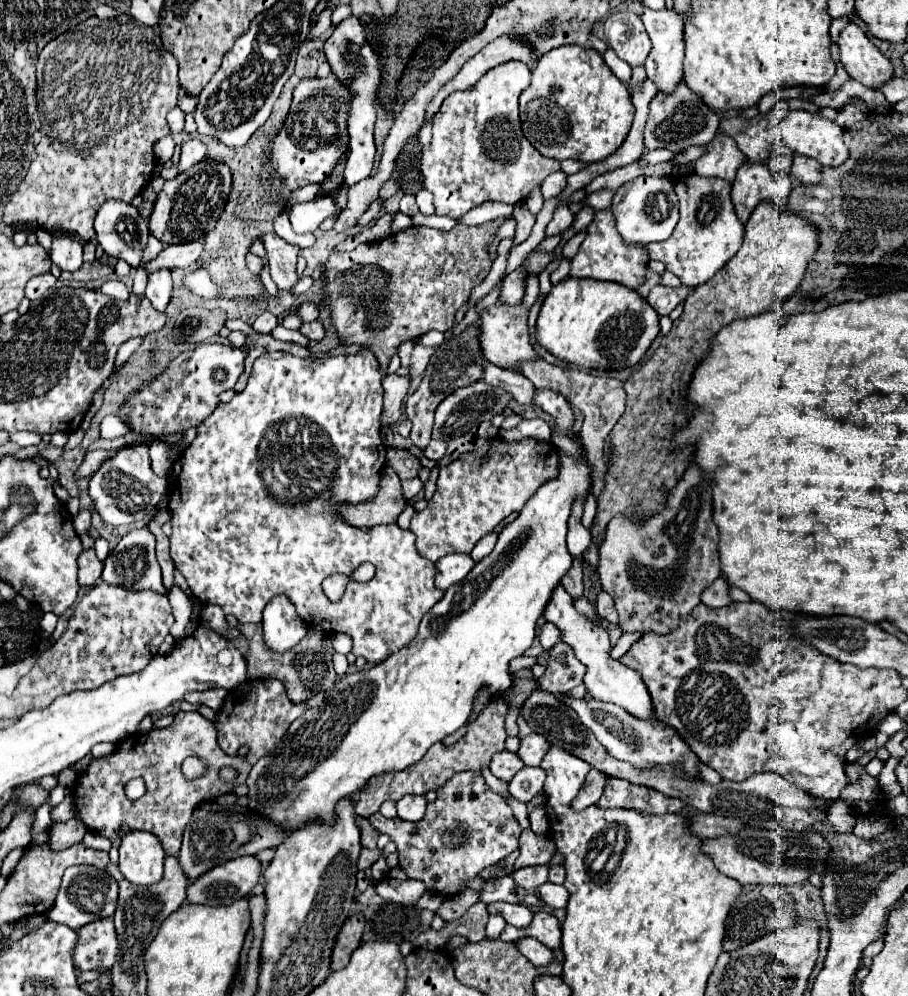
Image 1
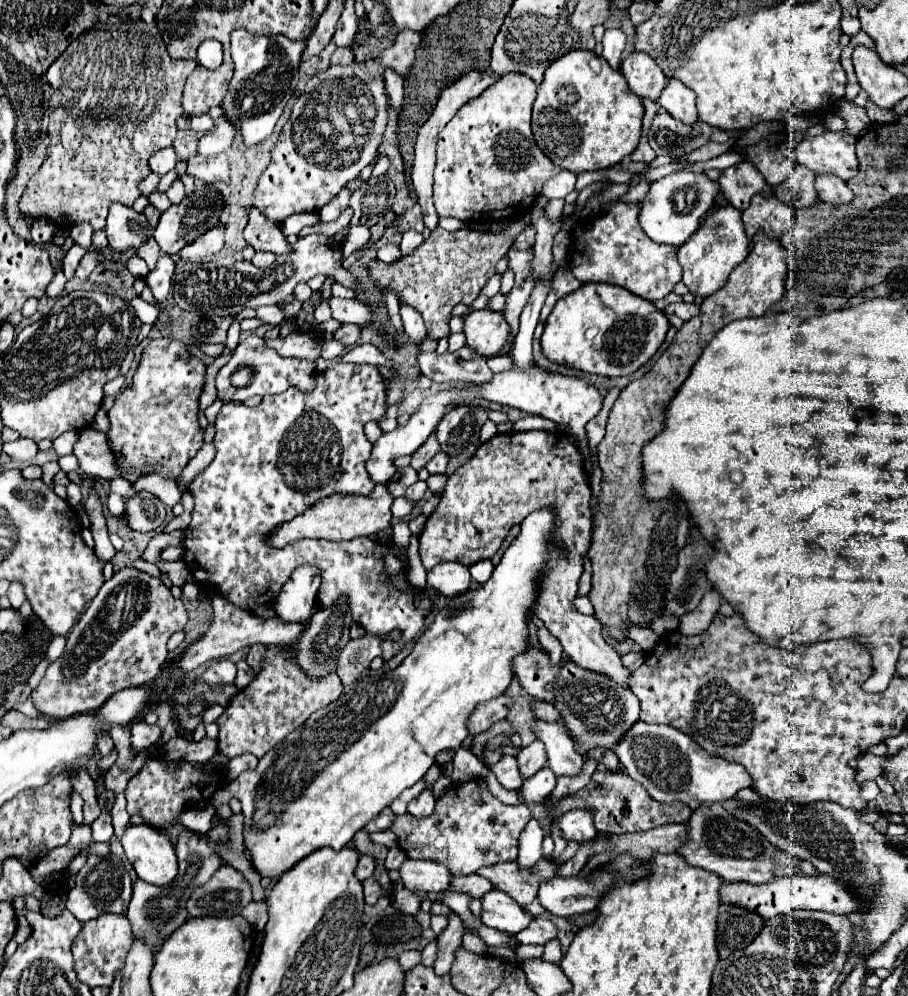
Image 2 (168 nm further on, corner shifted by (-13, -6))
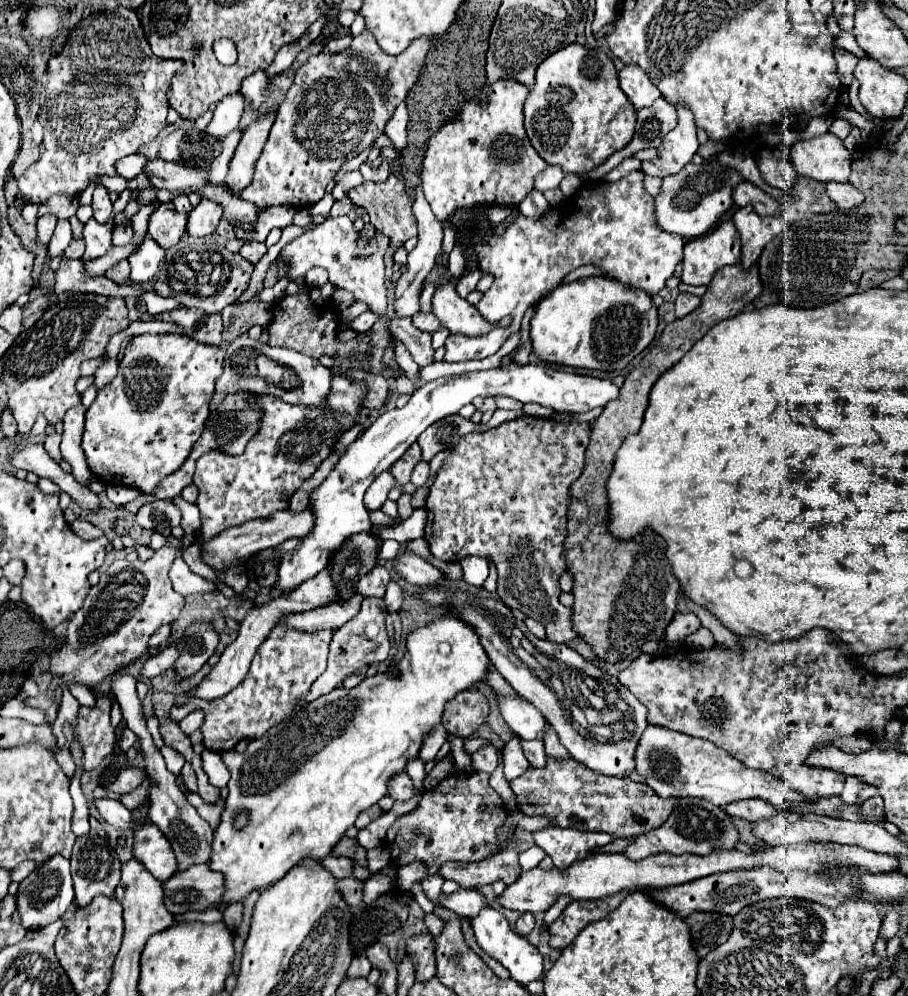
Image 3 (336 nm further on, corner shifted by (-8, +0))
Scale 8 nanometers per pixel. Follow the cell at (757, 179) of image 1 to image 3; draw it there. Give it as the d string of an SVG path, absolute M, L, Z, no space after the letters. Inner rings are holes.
M750 206L738 208L734 212L734 224L742 238L742 268L748 270L756 264L758 256L762 254L764 246L774 240L784 228L784 220L780 216L758 216Z

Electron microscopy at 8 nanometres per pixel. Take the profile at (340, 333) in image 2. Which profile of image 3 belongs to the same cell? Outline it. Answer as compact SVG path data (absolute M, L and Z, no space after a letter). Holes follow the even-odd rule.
M364 312L364 314L360 314L358 318L354 318L352 328L354 328L358 334L364 334L364 332L368 332L368 330L374 326L376 320L378 320L378 316L376 316L374 312Z

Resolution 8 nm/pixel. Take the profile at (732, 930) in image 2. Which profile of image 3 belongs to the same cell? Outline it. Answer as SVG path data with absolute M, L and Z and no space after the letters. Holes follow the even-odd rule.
M694 912L686 918L686 924L690 926L690 938L696 954L704 958L730 934L732 916L714 912Z

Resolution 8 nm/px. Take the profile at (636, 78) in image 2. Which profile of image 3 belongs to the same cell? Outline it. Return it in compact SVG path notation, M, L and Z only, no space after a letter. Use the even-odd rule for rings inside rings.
M624 66L624 70L618 72L618 78L620 78L620 88L624 90L624 94L628 96L628 100L636 110L648 108L654 104L656 98L660 98L658 88L650 84L648 76L638 66Z

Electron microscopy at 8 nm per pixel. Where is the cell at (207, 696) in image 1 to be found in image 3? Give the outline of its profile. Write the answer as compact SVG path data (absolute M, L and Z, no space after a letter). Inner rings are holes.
M194 710L194 712L190 712L178 726L180 726L180 730L182 730L186 736L192 736L192 732L200 728L200 724L202 724L202 712Z

